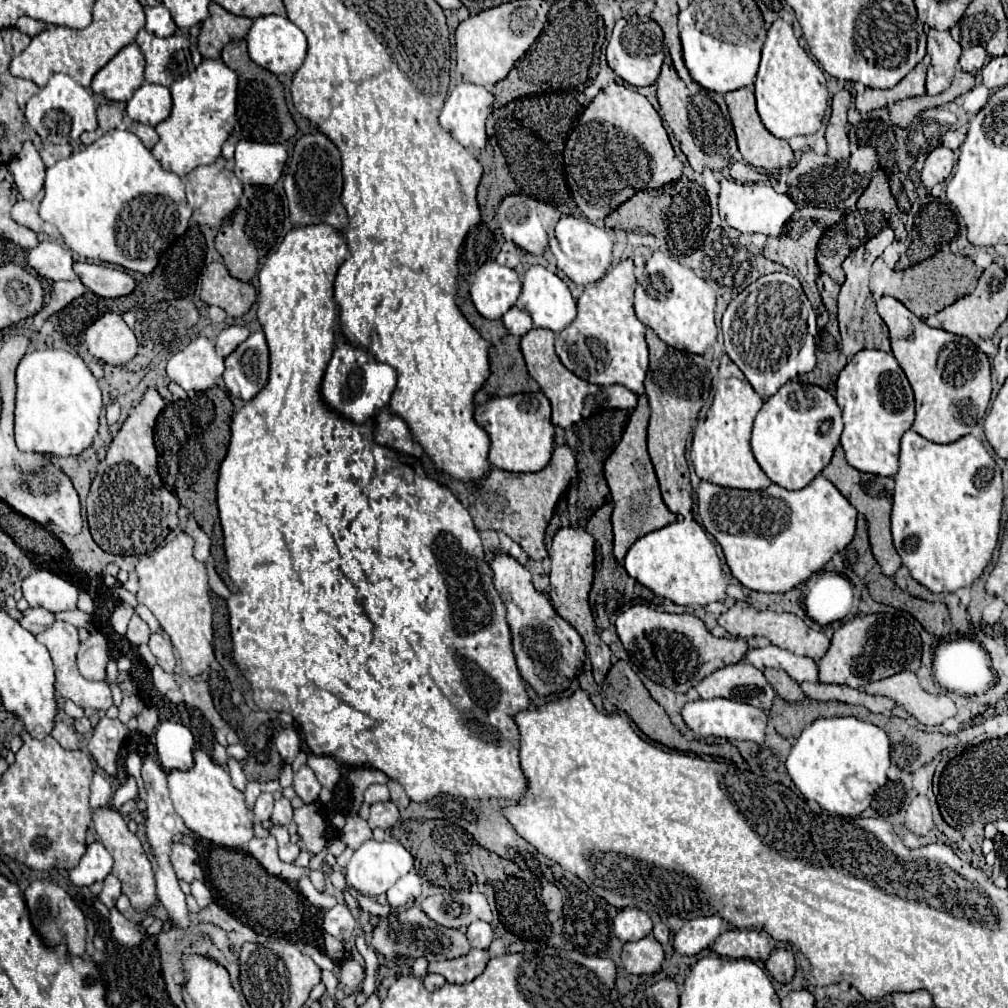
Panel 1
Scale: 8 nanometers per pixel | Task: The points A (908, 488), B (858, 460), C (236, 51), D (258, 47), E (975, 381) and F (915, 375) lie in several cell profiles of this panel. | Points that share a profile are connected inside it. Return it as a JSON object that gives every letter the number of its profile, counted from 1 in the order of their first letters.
{"A":1,"B":2,"C":3,"D":4,"E":5,"F":5}

